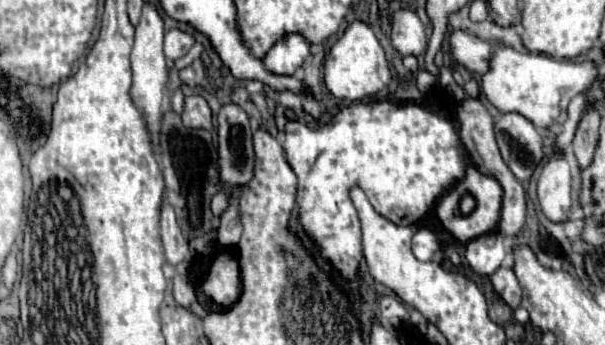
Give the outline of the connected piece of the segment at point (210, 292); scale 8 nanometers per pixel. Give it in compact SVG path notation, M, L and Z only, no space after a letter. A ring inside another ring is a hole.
M236 249L216 257L208 279L202 285L202 291L222 307L230 307L232 303L238 301L242 283L240 283L240 267L238 267Z

